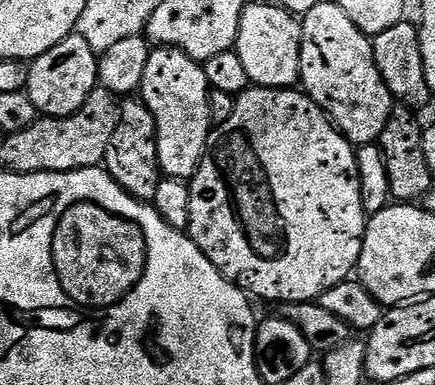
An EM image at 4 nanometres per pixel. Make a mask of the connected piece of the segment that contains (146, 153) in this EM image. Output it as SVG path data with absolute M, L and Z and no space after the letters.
M125 98L118 107L116 124L106 145L103 166L122 190L141 201L155 200L156 189L162 178L160 164L156 161L155 137L154 117L143 98Z

